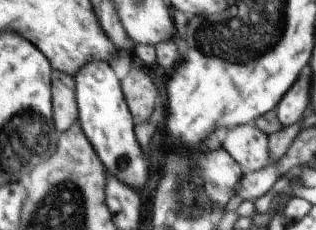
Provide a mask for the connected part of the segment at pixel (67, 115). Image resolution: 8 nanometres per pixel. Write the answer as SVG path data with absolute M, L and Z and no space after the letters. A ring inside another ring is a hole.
M54 70L52 79L55 129L63 133L80 117L76 93L77 83L74 76L59 70Z

